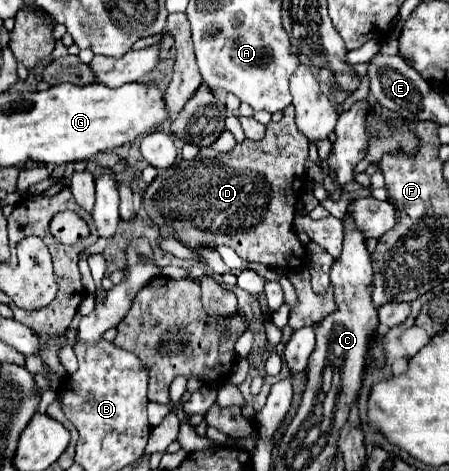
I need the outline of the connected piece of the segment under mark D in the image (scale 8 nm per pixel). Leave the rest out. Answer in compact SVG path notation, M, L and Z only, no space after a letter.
M289 105L289 107L285 109L283 119L281 119L279 123L269 123L269 125L267 125L265 137L263 137L261 141L245 139L243 143L237 143L229 153L219 153L219 151L215 151L213 147L205 147L205 149L199 151L199 155L197 155L195 159L191 159L191 161L181 159L179 163L175 163L175 165L171 165L169 169L161 171L161 173L149 183L149 187L147 187L145 193L143 193L145 211L147 211L149 219L151 219L151 223L155 223L157 227L161 227L161 225L175 227L177 239L179 239L185 247L189 247L189 249L193 251L193 255L201 257L201 261L205 261L203 253L201 253L203 249L217 249L219 245L227 245L227 247L235 249L237 255L239 255L241 259L245 259L245 261L257 261L257 263L263 263L263 265L283 267L283 269L289 267L287 271L293 271L293 269L295 269L295 259L297 259L297 269L303 269L303 267L307 265L307 249L301 245L301 241L299 241L299 237L297 237L297 233L295 233L295 229L293 229L293 217L295 217L295 203L299 203L299 193L301 193L301 187L303 187L303 183L305 183L307 147L309 147L309 141L297 131L297 127L295 127L295 109L293 109L293 105Z

